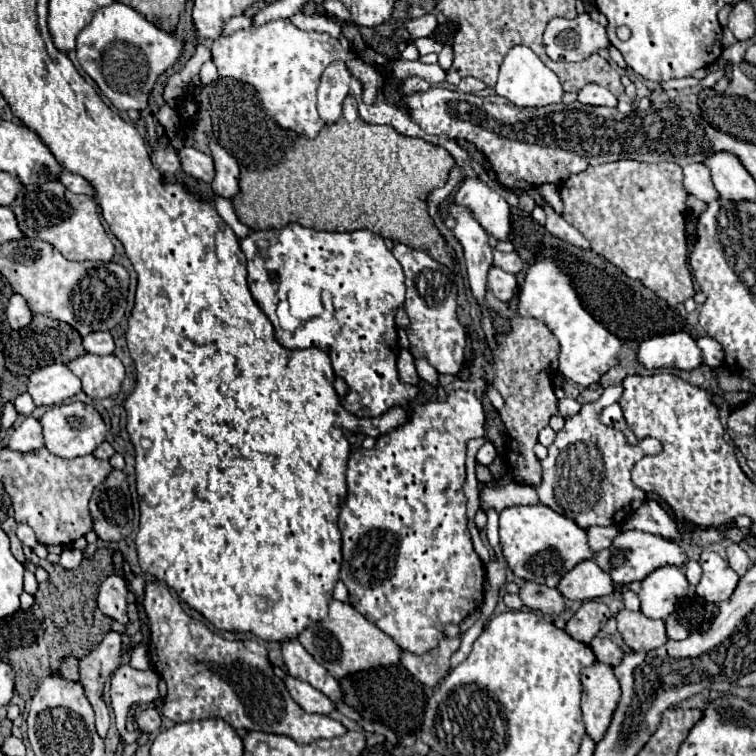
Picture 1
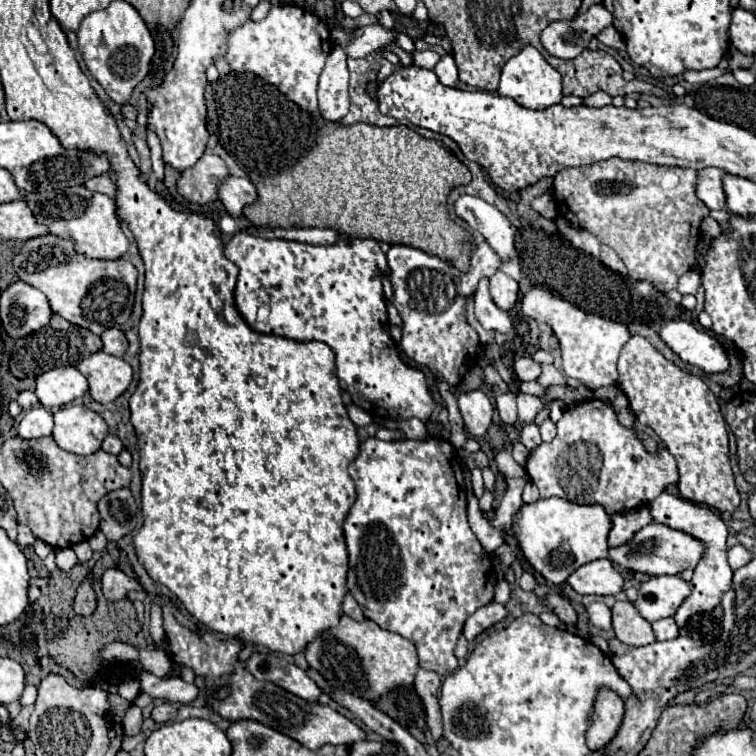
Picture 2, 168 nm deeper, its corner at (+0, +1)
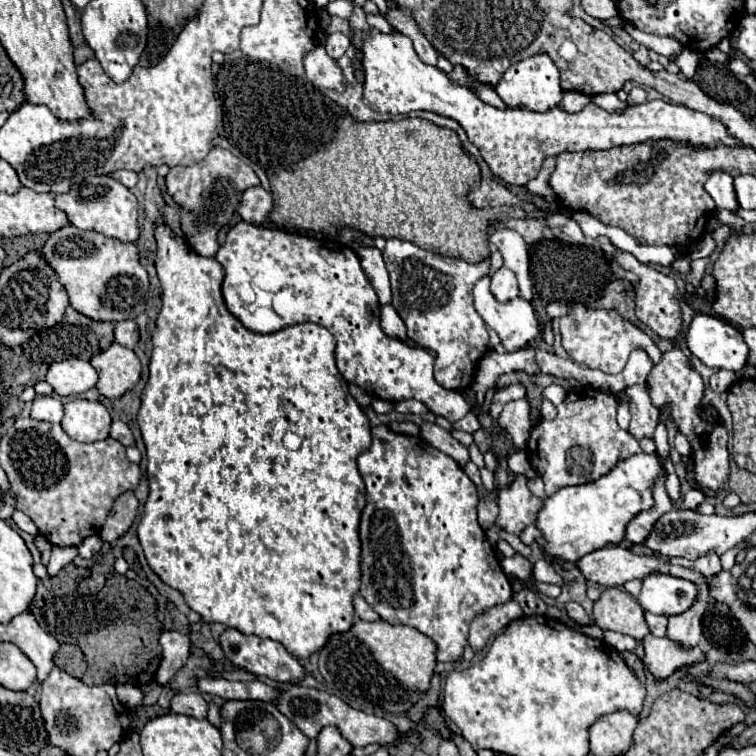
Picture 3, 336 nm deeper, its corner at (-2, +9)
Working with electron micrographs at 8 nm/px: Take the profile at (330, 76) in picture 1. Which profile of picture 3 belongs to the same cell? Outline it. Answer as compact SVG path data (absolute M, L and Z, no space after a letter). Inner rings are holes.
M318 45L308 57L304 57L306 77L316 89L332 89L342 93L346 89L346 79L336 59L332 59L322 45Z

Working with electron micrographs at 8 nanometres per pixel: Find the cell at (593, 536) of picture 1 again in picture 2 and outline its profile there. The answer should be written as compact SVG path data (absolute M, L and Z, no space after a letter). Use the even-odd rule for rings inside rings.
M638 507L638 509L630 509L626 513L616 513L612 517L612 529L608 535L608 543L610 547L620 547L626 541L630 541L634 537L634 533L638 533L642 527L646 527L648 523L652 523L654 519L650 517L650 509L648 507Z

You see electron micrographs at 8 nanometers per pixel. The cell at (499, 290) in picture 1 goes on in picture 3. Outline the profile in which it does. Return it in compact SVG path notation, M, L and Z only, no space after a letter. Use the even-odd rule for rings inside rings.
M500 267L494 275L492 275L492 295L500 301L500 303L506 303L506 301L512 301L514 297L518 297L518 283L516 283L516 275L506 269L506 267Z

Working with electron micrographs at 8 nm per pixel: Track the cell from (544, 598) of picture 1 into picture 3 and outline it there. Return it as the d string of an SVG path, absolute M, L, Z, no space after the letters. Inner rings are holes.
M568 601L568 615L578 623L578 625L590 625L590 617L586 615L586 611L580 607L580 603L576 601Z

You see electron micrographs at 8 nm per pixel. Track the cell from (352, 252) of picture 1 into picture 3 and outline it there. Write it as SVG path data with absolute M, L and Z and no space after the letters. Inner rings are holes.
M242 221L242 223L234 225L234 227L226 233L226 241L224 241L224 245L220 245L220 249L218 249L218 253L216 253L216 259L224 265L224 271L226 271L224 285L222 285L222 293L226 293L224 301L226 301L228 309L244 323L246 329L256 331L256 333L274 333L274 331L278 331L278 329L284 329L284 327L290 327L290 325L298 325L298 323L306 323L306 321L316 323L316 325L328 329L328 331L334 335L334 339L336 339L336 365L338 365L342 377L344 377L348 383L354 383L354 385L362 387L370 397L374 397L374 399L384 399L384 401L390 401L390 403L398 403L398 401L404 401L404 399L416 399L416 401L424 403L434 415L440 415L440 417L448 419L450 423L462 419L462 417L470 411L468 403L464 401L464 397L462 397L458 391L448 391L448 389L444 389L444 387L440 387L440 385L436 383L436 379L434 379L434 375L432 375L434 357L432 357L426 349L406 347L402 341L398 341L398 339L394 339L394 337L390 337L390 335L386 335L386 333L382 331L382 327L380 327L380 301L378 301L378 295L376 295L374 287L370 285L370 279L368 279L368 275L364 273L358 255L356 255L350 247L346 247L344 243L334 241L334 239L314 239L314 237L306 237L306 235L298 235L298 233L288 233L288 231L282 231L282 229L256 227L256 225L250 225L250 223L244 223L244 221Z

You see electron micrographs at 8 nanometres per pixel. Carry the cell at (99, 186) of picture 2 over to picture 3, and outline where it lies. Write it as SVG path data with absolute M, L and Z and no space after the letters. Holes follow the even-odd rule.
M114 171L114 173L110 173L110 177L114 177L116 181L120 181L124 187L134 187L136 185L136 181L138 181L138 177L136 177L136 173L134 171Z

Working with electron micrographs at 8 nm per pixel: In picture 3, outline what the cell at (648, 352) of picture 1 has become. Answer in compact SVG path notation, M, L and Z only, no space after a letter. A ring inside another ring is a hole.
M694 315L686 331L686 345L694 357L714 369L740 371L748 359L742 333L726 319L712 315Z

